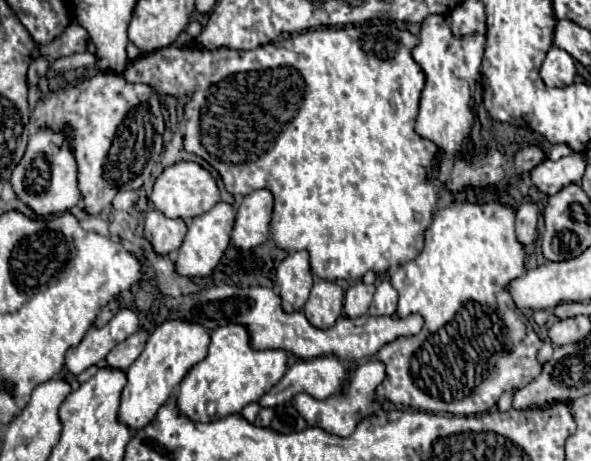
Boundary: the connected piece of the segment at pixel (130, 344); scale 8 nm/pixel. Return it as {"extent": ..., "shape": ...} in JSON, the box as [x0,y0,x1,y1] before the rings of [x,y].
{"extent":[107,330,147,372],"shape":[[[139,330],[133,336],[129,336],[125,342],[117,344],[107,356],[107,368],[117,368],[117,370],[127,372],[129,366],[137,360],[141,350],[145,348],[145,342],[147,342],[147,334]]]}

